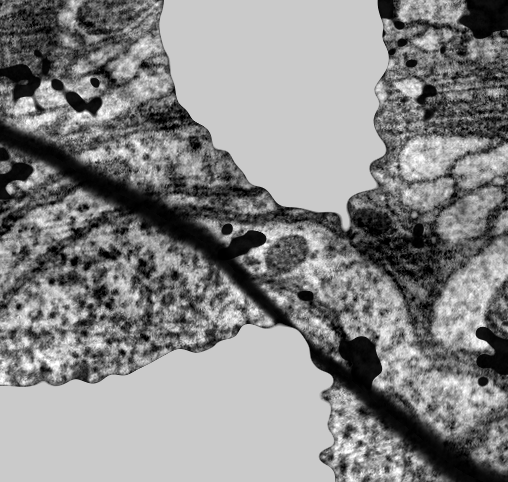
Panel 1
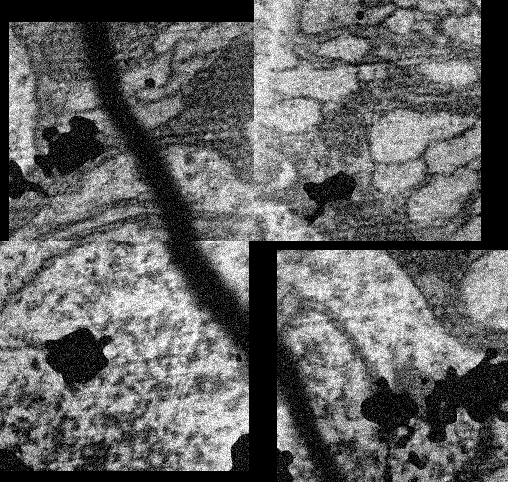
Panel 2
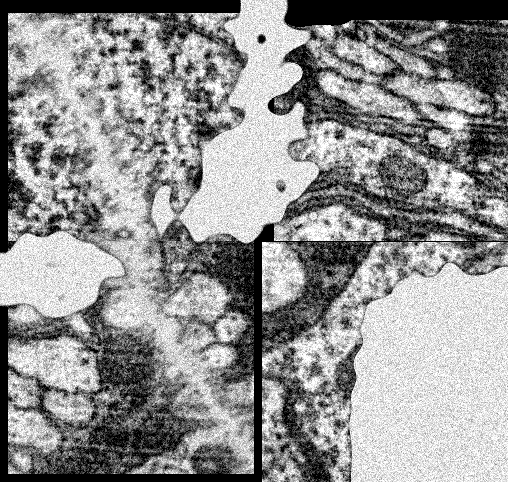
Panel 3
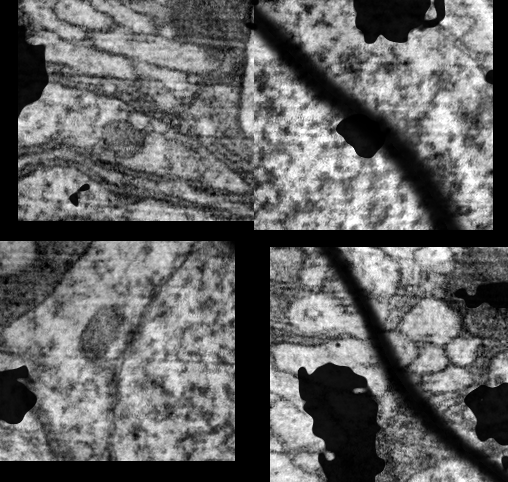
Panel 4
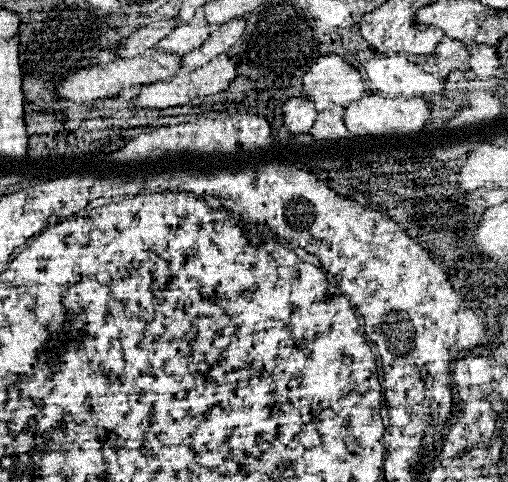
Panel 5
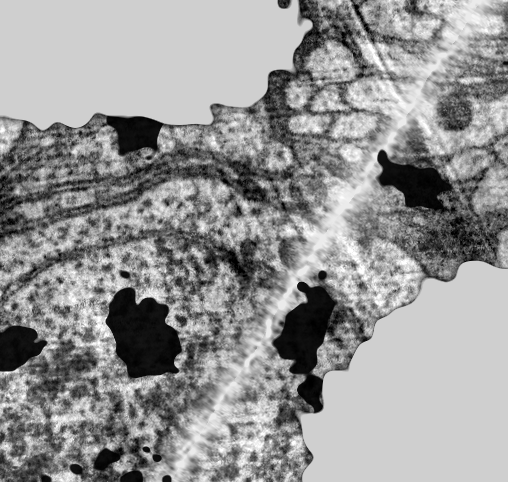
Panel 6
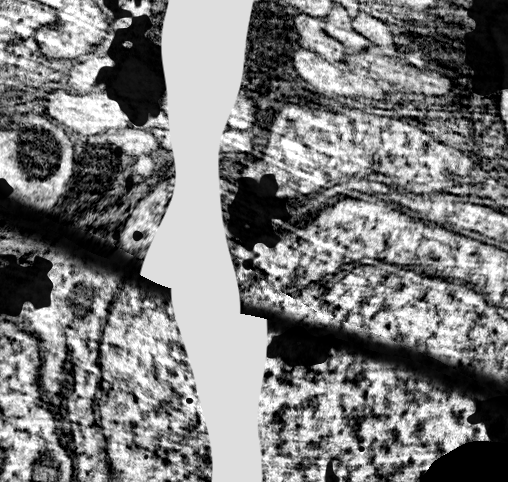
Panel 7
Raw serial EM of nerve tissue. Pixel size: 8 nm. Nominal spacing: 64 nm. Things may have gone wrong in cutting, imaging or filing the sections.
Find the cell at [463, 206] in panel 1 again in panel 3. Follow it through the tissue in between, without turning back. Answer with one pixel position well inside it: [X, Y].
[30, 427]

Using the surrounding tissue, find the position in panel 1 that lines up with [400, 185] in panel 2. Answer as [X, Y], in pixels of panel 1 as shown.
[432, 201]

